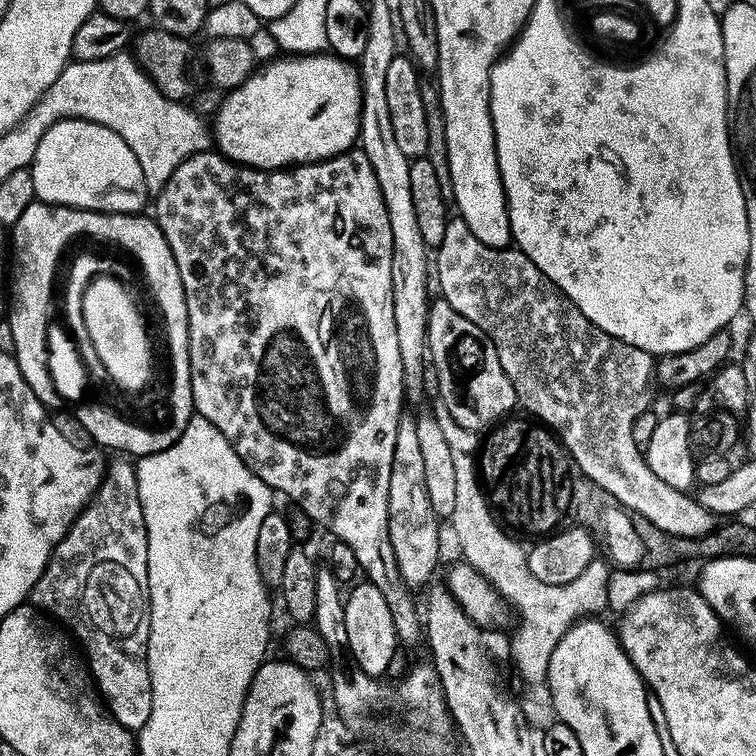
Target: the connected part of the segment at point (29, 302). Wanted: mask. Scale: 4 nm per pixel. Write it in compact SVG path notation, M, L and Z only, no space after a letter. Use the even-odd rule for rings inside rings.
M35 202L10 236L14 249L12 340L16 343L16 362L26 382L45 408L73 416L102 447L135 458L170 450L196 415L182 274L178 274L178 262L174 262L174 250L170 250L166 234L162 234L155 219L146 217L110 216L106 212L81 212ZM44 330L60 330L72 346L82 370L82 396L76 392L74 398L64 396L56 402L46 368Z

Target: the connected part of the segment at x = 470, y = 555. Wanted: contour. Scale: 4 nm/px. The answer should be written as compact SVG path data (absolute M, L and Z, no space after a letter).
M444 401L436 402L432 415L450 445L454 468L457 471L457 505L454 506L454 514L450 517L450 527L457 531L458 538L462 538L463 559L467 565L482 573L505 601L520 610L521 619L528 623L528 628L520 624L515 629L516 633L512 636L512 660L520 671L520 680L524 683L525 690L528 691L529 706L540 715L544 726L551 725L554 720L554 709L552 691L548 685L552 661L552 657L548 654L548 624L573 625L581 619L601 615L609 609L608 600L600 600L596 608L584 608L584 604L580 604L580 596L568 596L572 588L580 588L580 580L588 576L588 570L592 572L589 567L581 577L567 583L566 586L546 586L544 582L539 582L538 578L530 574L527 551L512 540L514 538L499 524L482 489L478 475L479 435L458 426Z

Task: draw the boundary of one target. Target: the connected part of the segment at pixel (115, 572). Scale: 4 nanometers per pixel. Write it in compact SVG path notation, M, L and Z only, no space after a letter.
M131 463L116 464L107 469L106 475L96 496L89 502L84 513L74 522L74 526L66 534L66 538L54 550L38 586L34 586L30 597L31 603L37 604L44 612L49 612L56 620L61 620L74 635L80 639L80 644L84 647L83 655L86 657L86 668L94 681L95 691L99 699L106 705L107 711L112 719L122 725L130 733L138 734L150 722L150 710L154 710L154 694L152 693L152 683L148 673L148 643L150 642L150 618L152 617L152 603L150 602L150 578L148 577L148 531L146 530L146 518L142 514L142 502L138 494L138 478L135 467Z

